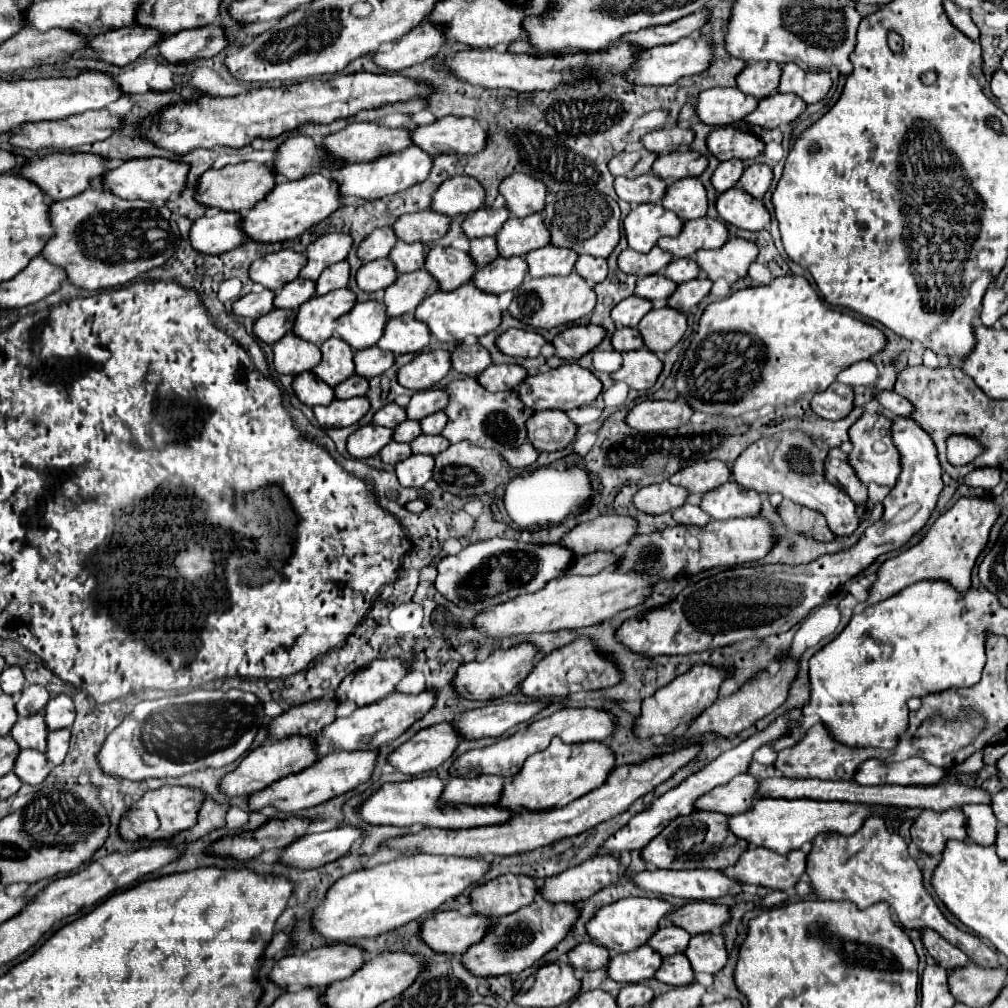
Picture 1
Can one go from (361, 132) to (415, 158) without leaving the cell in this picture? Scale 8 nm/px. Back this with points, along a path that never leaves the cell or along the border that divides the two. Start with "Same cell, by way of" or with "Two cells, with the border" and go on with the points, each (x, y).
Two cells, with the border (345, 164), (374, 161), (391, 153), (406, 151), (414, 144)

